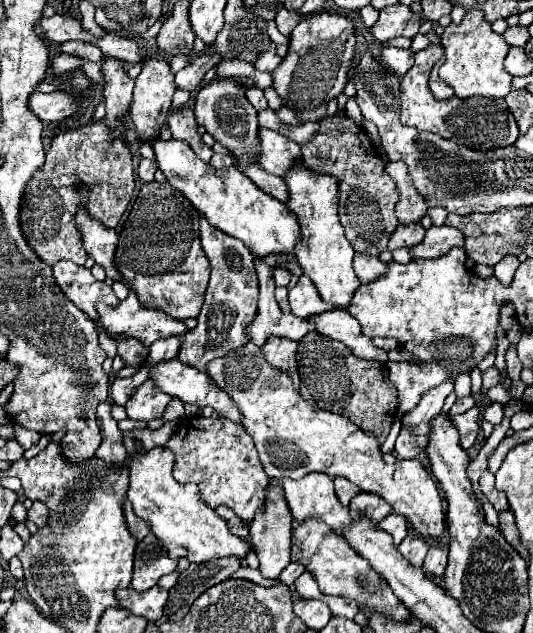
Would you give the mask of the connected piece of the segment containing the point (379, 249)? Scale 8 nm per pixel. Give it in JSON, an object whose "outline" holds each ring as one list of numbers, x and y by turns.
{"outline":[[334,114,332,118,324,118,320,122,320,132,316,134,316,138,302,146,302,160,310,170,324,172,324,174,336,176,340,180,340,222,346,230,346,238,352,244,354,252,372,254,372,256,378,258,386,250,386,244,388,244,390,236,394,234,394,230,398,226,394,206,400,200,400,194,398,194,396,184,392,182,392,178,388,178,388,174,384,172,386,164,380,158,380,154,376,152,370,136,348,116]]}

